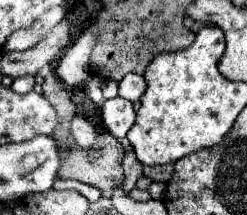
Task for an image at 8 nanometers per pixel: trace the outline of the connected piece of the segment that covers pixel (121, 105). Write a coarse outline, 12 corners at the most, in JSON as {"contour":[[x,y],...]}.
{"contour":[[122,97],[102,105],[104,127],[124,139],[134,125],[132,103]]}

